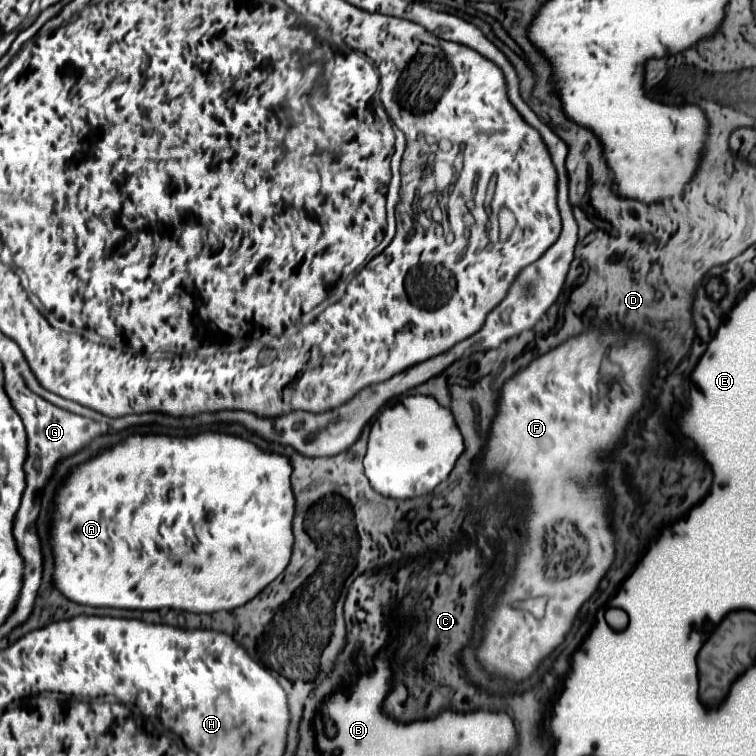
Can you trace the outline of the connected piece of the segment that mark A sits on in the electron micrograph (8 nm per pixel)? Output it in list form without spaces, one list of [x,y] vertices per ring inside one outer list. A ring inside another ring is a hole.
[[[202,432],[190,438],[130,434],[118,444],[100,450],[94,458],[74,466],[64,478],[64,484],[58,486],[54,494],[54,510],[48,528],[52,556],[54,556],[54,574],[52,574],[54,584],[58,592],[68,600],[94,608],[120,608],[120,610],[172,608],[194,614],[214,614],[218,610],[240,608],[252,598],[256,598],[290,564],[292,546],[294,546],[292,516],[296,508],[290,474],[292,474],[292,464],[286,456],[276,452],[264,452],[240,436],[230,436],[220,432]]]

